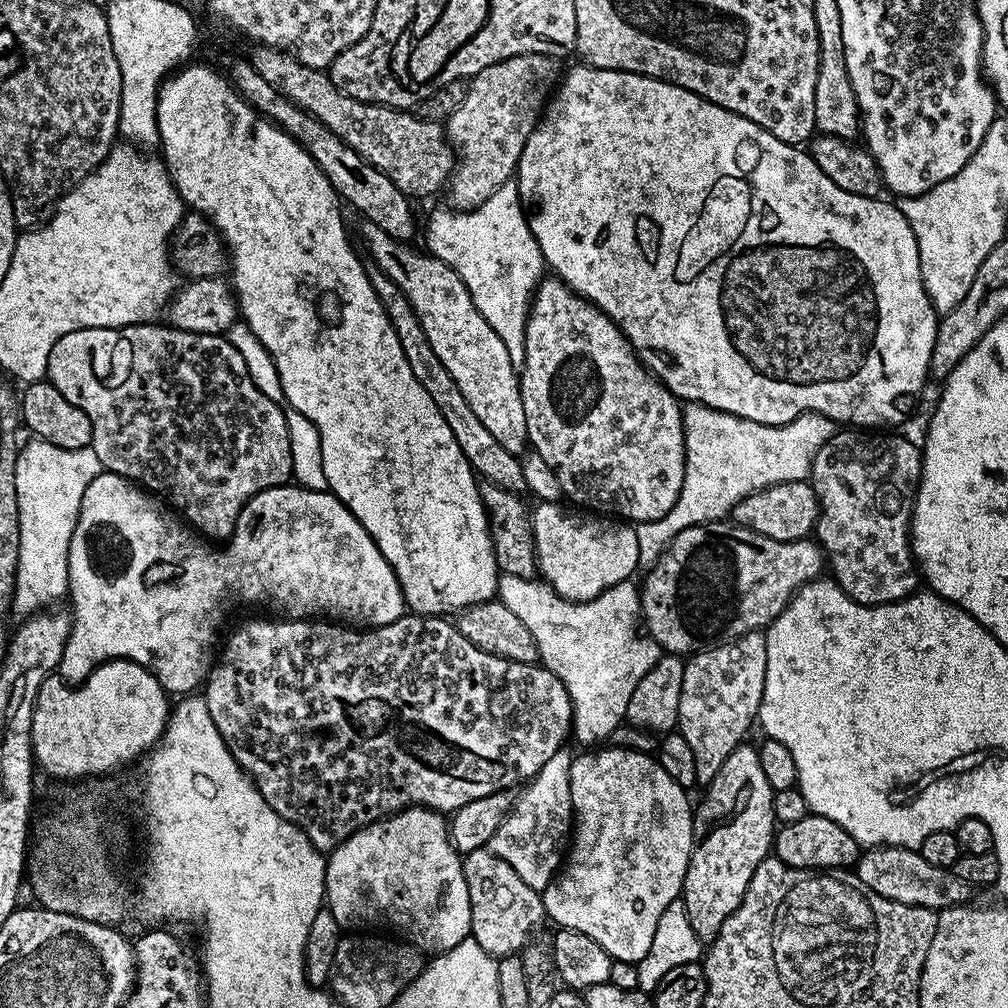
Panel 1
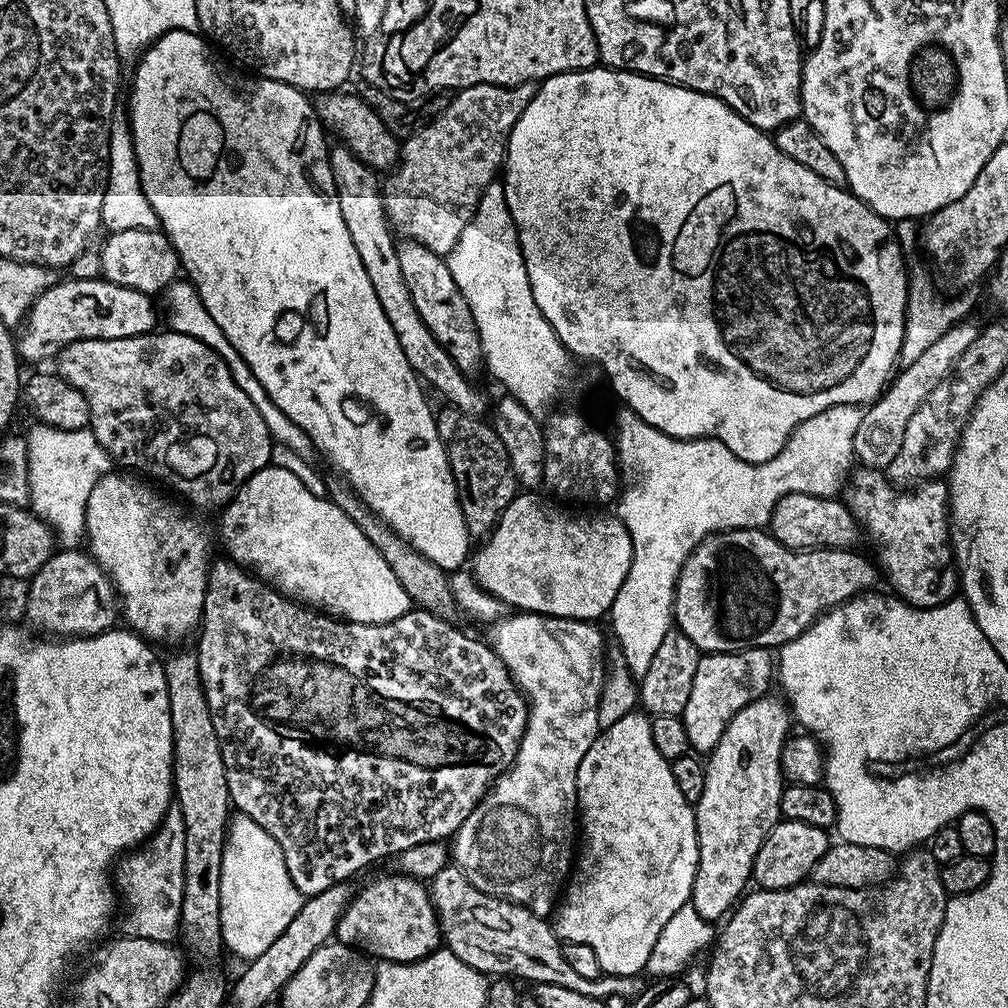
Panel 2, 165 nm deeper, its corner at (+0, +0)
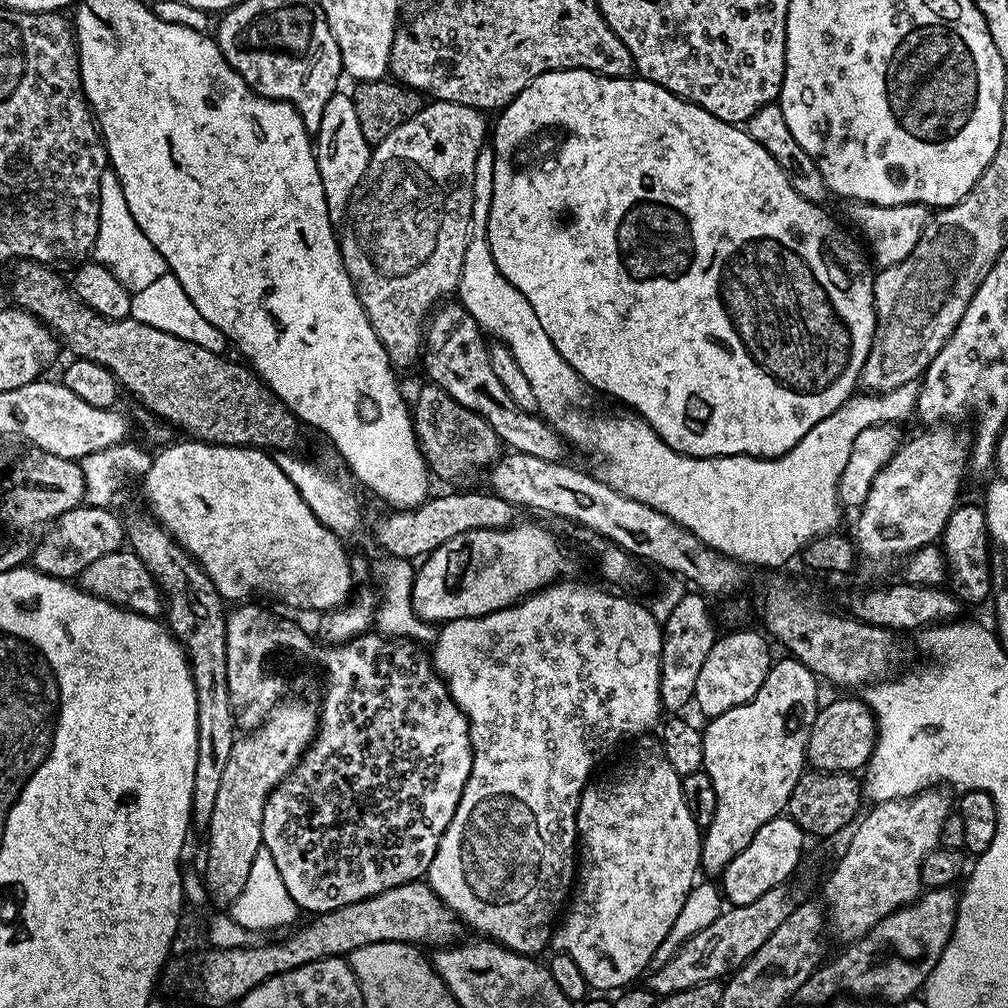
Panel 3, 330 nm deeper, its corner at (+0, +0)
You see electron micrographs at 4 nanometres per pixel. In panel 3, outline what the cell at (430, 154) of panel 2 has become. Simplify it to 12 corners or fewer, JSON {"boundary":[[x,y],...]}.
{"boundary":[[433,99],[372,148],[348,203],[393,365],[459,289],[481,109]]}

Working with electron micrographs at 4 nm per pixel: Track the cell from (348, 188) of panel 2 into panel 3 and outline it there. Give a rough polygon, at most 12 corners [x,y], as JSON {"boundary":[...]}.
{"boundary":[[351,95],[322,110],[314,147],[328,212],[348,215],[372,148]]}

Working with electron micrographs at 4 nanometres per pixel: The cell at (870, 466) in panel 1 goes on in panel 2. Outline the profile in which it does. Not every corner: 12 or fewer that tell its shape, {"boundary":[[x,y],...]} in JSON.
{"boundary":[[856,466],[842,499],[903,603],[953,599],[950,493]]}

